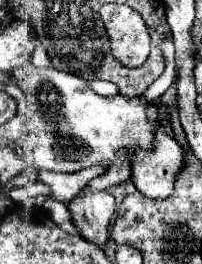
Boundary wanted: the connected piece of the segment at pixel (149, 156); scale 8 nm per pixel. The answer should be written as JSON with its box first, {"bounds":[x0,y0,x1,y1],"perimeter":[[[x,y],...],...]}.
{"bounds":[131,130,185,200],"perimeter":[[[157,130],[153,152],[137,150],[131,180],[147,198],[165,200],[173,194],[173,180],[181,166],[185,166],[185,150],[167,130]]]}

